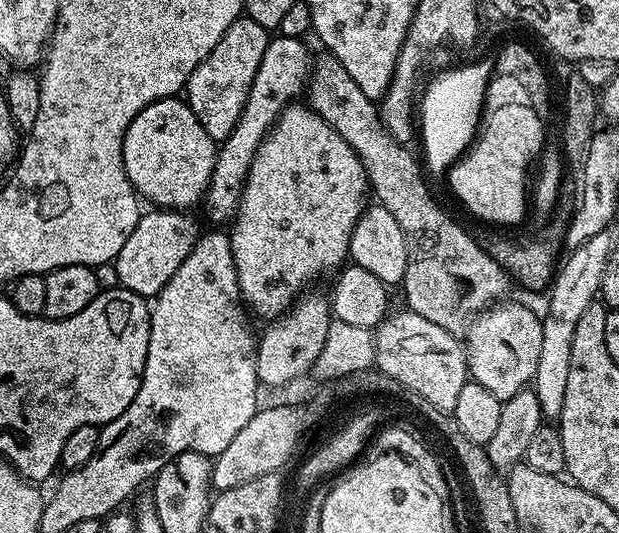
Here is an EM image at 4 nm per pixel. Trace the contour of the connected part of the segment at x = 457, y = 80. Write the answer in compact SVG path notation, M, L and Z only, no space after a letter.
M489 57L466 64L451 66L435 74L421 94L418 131L424 147L424 165L429 174L431 172L443 176L477 136L482 108L485 105L486 89L495 72L495 60Z

